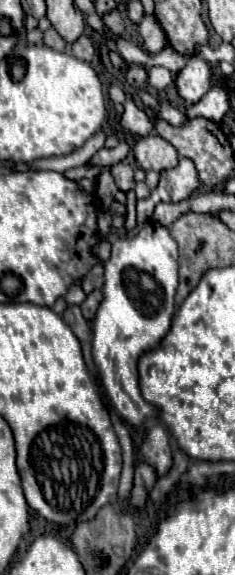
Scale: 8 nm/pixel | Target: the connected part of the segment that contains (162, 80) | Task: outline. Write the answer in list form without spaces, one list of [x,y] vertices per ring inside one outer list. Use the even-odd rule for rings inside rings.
[[[153,66],[147,70],[147,74],[149,74],[149,86],[153,86],[155,90],[165,90],[169,84],[173,84],[171,72],[167,68]]]

